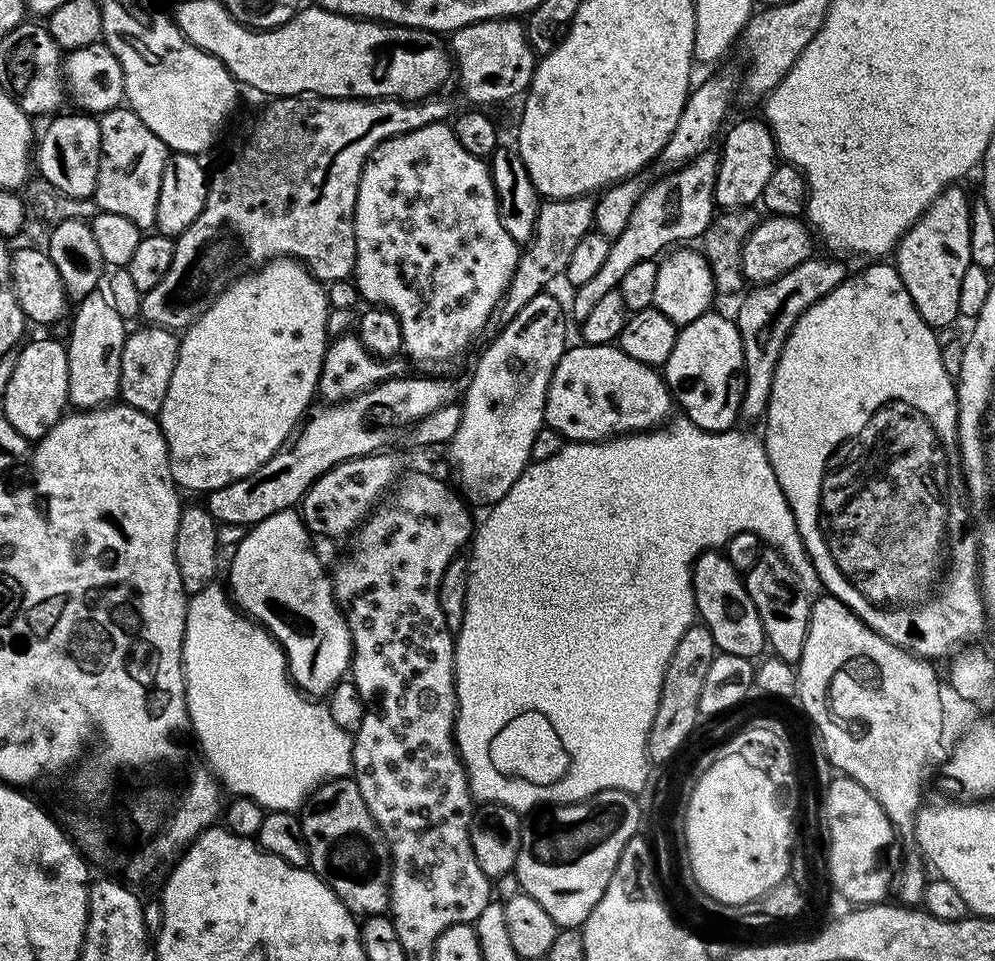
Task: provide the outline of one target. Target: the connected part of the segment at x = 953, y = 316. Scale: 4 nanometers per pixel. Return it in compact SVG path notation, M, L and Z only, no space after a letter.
M949 186L930 202L930 206L906 230L900 243L894 249L894 267L902 278L902 286L906 286L906 294L910 294L910 302L918 310L918 314L933 330L948 328L958 320L958 286L962 282L962 274L966 274L970 258L970 234L972 233L973 205L968 205L968 196L960 186Z

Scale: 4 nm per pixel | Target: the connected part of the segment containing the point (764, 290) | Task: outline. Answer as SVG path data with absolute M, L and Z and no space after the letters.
M813 254L774 282L755 285L751 289L752 293L734 313L744 351L744 386L740 397L740 416L743 419L756 420L759 416L761 419L767 413L774 370L794 322L807 308L817 304L850 275L850 268L840 261L843 259L824 256Z

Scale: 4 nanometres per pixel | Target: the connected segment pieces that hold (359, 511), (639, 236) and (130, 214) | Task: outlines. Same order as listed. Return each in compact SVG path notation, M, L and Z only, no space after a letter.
M381 450L370 456L359 456L356 460L347 460L334 466L326 474L319 476L304 495L304 523L316 534L321 532L324 536L351 537L381 503L385 493L397 483L401 475L399 472L400 460L391 456L388 450Z
M707 150L687 164L681 164L679 168L664 174L661 180L653 179L649 183L642 198L638 198L634 206L634 214L630 214L630 222L626 222L626 230L622 230L622 234L612 241L610 254L606 254L606 263L598 270L598 274L594 274L594 278L590 278L590 282L586 282L586 286L575 289L572 308L570 304L573 321L584 320L603 296L619 289L626 272L638 262L659 257L673 246L701 239L714 217L717 163L717 153Z
M127 106L103 113L99 117L99 122L100 165L94 193L94 201L96 200L97 204L95 207L101 212L122 214L122 218L136 218L139 217L139 212L144 212L147 208L148 211L155 209L158 190L162 186L162 170L168 161L170 149L164 145L162 138L158 138L158 134L154 134L154 130L150 130L146 122L142 122L142 118L138 118L138 114Z

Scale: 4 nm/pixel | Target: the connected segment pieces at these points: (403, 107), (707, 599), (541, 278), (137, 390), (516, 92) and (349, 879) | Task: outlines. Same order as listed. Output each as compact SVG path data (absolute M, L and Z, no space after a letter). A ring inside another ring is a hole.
M307 94L269 99L260 117L253 122L240 153L226 161L216 173L211 173L202 214L190 222L181 236L175 237L174 258L164 277L149 290L156 296L156 304L160 304L176 284L180 284L180 296L184 296L180 304L188 304L192 296L201 296L207 301L220 289L227 288L237 276L278 256L300 261L321 282L349 279L356 265L356 195L368 158L384 140L405 136L427 124L447 121L453 115L452 108L446 101L436 99L440 98L423 102L395 98L330 100ZM200 276L212 280L212 284L204 284L208 296L205 292L196 292L196 288L200 288Z
M723 551L701 552L692 567L692 593L696 599L696 612L699 619L710 630L719 651L738 654L738 658L747 660L752 660L760 651L765 651L766 641L762 630L762 618L758 618L758 610L754 610L754 602L750 602L750 594L744 585L744 576L731 564Z
M575 196L565 200L545 199L540 205L540 217L536 223L536 232L531 242L521 251L520 261L516 267L516 277L507 288L503 300L498 306L498 314L504 320L511 319L530 298L549 287L548 283L557 276L563 277L566 266L570 262L570 254L574 246L578 246L578 238L582 238L593 227L592 215L596 209L593 197Z
M143 326L127 333L122 346L122 370L120 371L119 399L134 410L142 410L147 416L156 416L166 402L166 390L174 374L176 355L180 341L173 329Z
M501 18L499 20L479 20L457 28L451 33L452 48L450 55L454 61L455 71L460 76L460 92L469 100L472 106L488 106L484 104L500 104L503 100L523 97L532 85L536 73L538 57L528 45L528 29L519 19Z
M355 779L328 780L312 791L299 809L308 847L308 867L357 917L383 916L389 911L392 859L386 838L374 822Z

